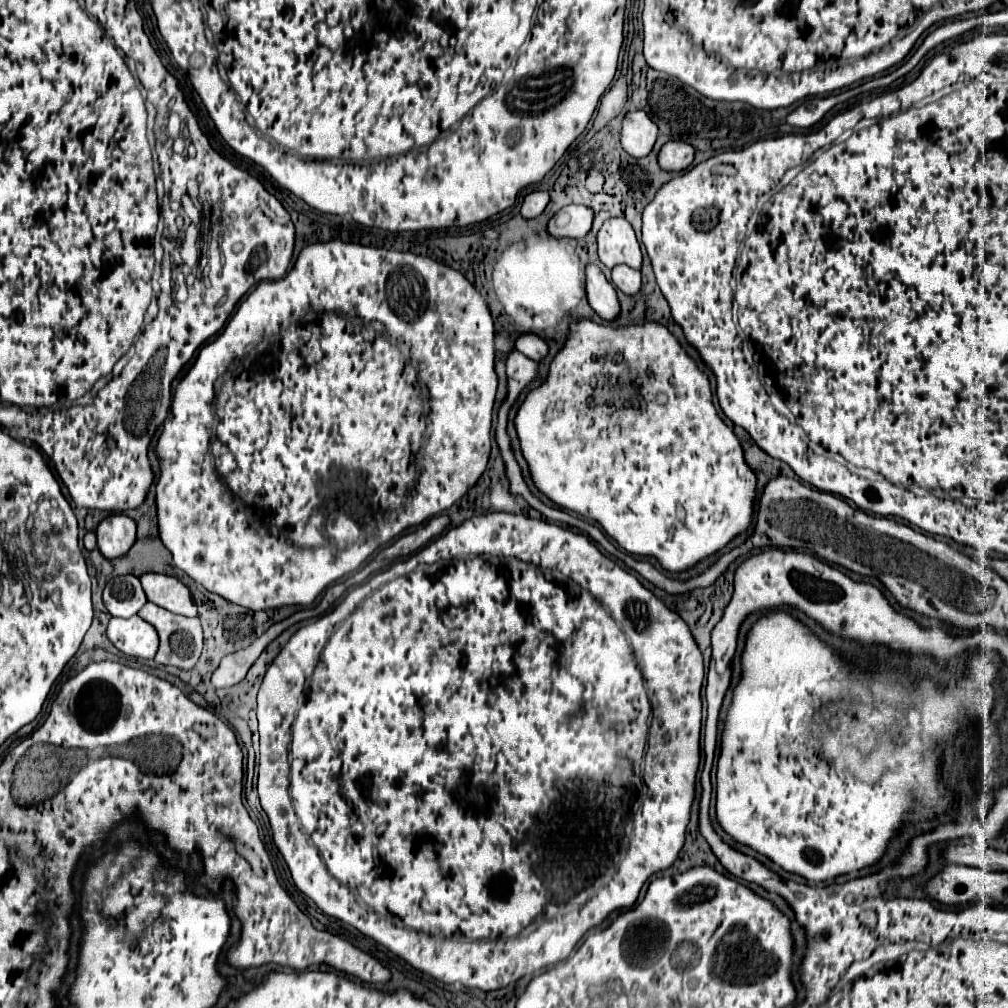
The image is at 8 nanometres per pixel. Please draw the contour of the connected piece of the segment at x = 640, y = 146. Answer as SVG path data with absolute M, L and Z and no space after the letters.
M641 109L629 111L623 119L621 129L621 147L631 157L645 157L651 153L657 139L657 125Z

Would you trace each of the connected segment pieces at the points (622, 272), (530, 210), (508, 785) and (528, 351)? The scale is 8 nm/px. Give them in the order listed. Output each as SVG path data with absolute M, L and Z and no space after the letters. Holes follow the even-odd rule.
M615 265L615 269L611 269L611 279L613 279L613 285L627 295L637 293L641 287L639 269L633 269L629 265Z
M533 191L533 193L527 193L525 199L523 199L523 205L521 205L521 215L525 219L533 219L533 217L539 217L545 207L549 203L549 193L547 191Z
M487 513L487 515L475 515L471 519L465 519L461 525L449 529L445 535L439 535L429 545L413 553L409 559L393 563L387 571L373 575L367 583L355 587L355 591L347 593L343 601L339 601L331 613L321 615L319 619L311 621L309 625L301 627L287 645L279 651L279 655L269 665L263 685L257 695L257 719L259 719L259 735L261 735L261 759L259 759L259 781L257 791L261 799L261 807L269 817L271 829L273 829L273 841L277 849L281 851L291 877L299 891L303 891L309 899L315 901L315 905L335 919L341 919L349 925L353 925L363 935L375 939L383 947L387 947L393 955L405 959L411 967L443 981L443 983L455 983L461 981L465 987L481 989L481 991L493 991L507 987L509 983L517 981L523 975L531 975L547 965L559 963L569 957L577 941L589 931L591 927L599 925L611 911L615 909L629 909L635 905L639 891L643 883L657 871L663 871L671 867L685 843L685 831L691 817L691 807L695 801L695 781L701 763L701 729L702 729L702 700L701 688L705 677L703 655L685 625L685 621L667 609L663 601L659 601L649 589L645 589L637 577L623 571L615 561L605 557L593 541L589 541L581 533L573 533L569 529L563 529L555 523L547 523L541 519L529 519L523 515L511 515L511 513ZM615 615L621 615L621 625L615 619ZM644 756L643 777L641 777L641 761L635 757ZM643 781L647 785L647 797L641 799Z
M535 333L519 335L517 341L515 341L515 349L525 353L533 361L539 361L539 359L543 359L547 355L547 343Z

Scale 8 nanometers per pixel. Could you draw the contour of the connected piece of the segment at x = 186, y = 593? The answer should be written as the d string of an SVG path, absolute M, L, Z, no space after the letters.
M145 573L141 575L141 585L151 603L177 615L185 615L185 617L197 615L197 607L193 605L191 591L177 577L163 573Z

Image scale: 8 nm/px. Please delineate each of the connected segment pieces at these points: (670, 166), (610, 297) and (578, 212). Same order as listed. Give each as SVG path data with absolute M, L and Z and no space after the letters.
M667 141L659 151L659 167L665 171L683 171L691 165L695 149L685 141Z
M589 263L585 269L585 283L587 283L587 299L593 311L607 321L615 319L619 315L617 293L615 293L615 287L603 275L601 267L597 267L595 263Z
M569 205L559 209L549 225L547 231L553 237L585 237L593 223L593 211L583 205Z

